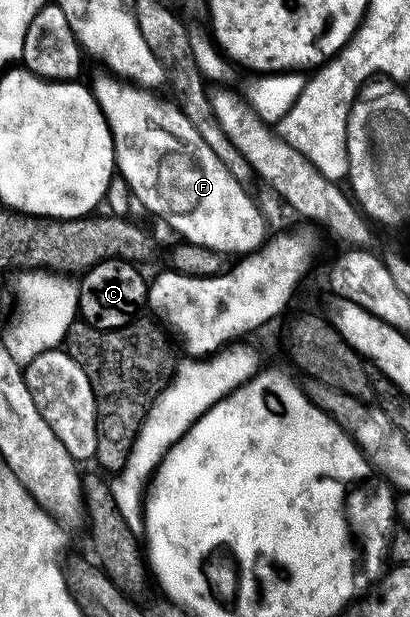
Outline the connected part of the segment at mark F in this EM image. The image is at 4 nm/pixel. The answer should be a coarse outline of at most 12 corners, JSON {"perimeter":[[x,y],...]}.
{"perimeter":[[91,83],[117,173],[179,238],[248,255],[265,217],[188,113]]}

